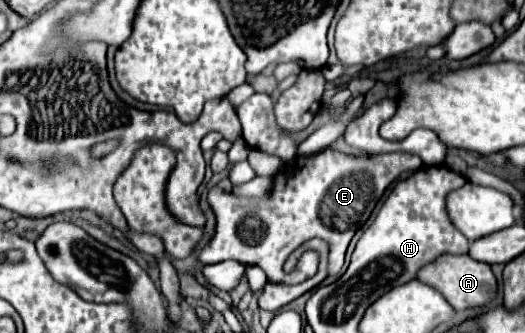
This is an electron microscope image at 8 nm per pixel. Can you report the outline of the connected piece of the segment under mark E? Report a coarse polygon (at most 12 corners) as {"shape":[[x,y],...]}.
{"shape":[[326,148],[284,162],[272,192],[216,186],[202,264],[260,266],[330,244],[328,274],[386,186],[422,160]]}

